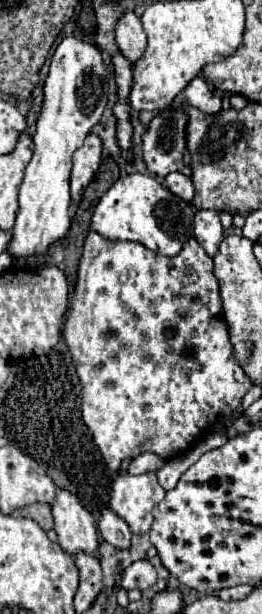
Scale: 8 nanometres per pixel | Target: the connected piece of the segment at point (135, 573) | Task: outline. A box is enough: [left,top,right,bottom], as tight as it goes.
[121,560,157,590]

